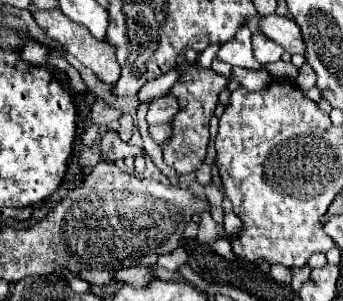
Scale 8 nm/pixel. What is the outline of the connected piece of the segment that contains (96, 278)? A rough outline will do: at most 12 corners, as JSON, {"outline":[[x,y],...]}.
{"outline":[[84,269],[80,273],[92,285],[106,285],[116,281],[108,271]]}

